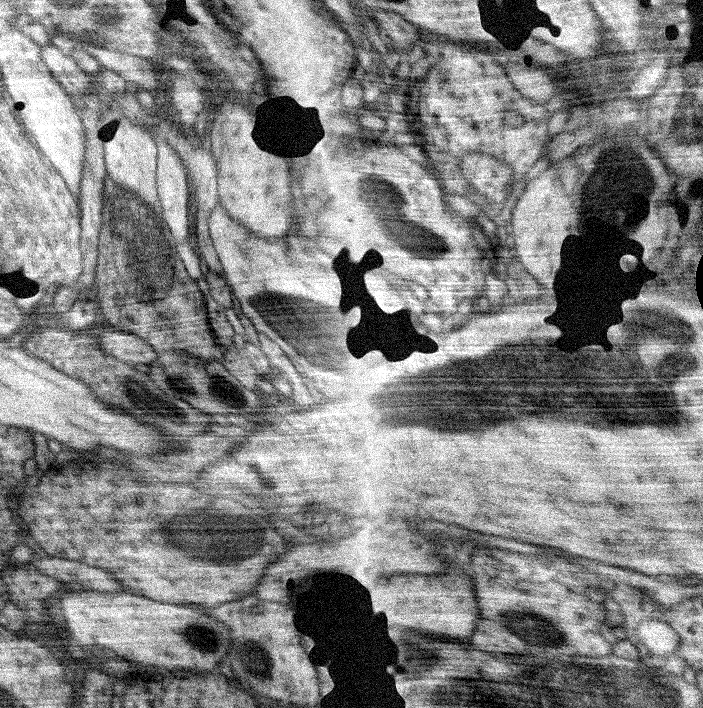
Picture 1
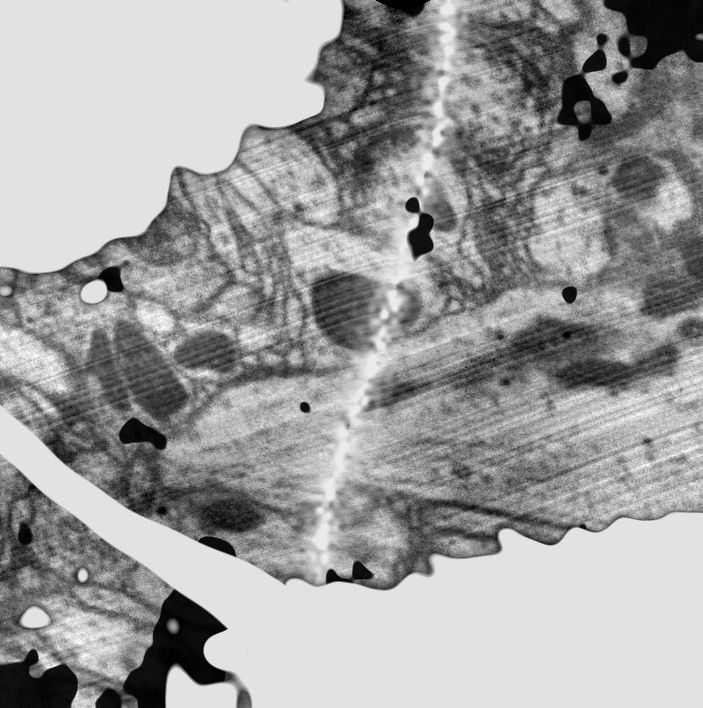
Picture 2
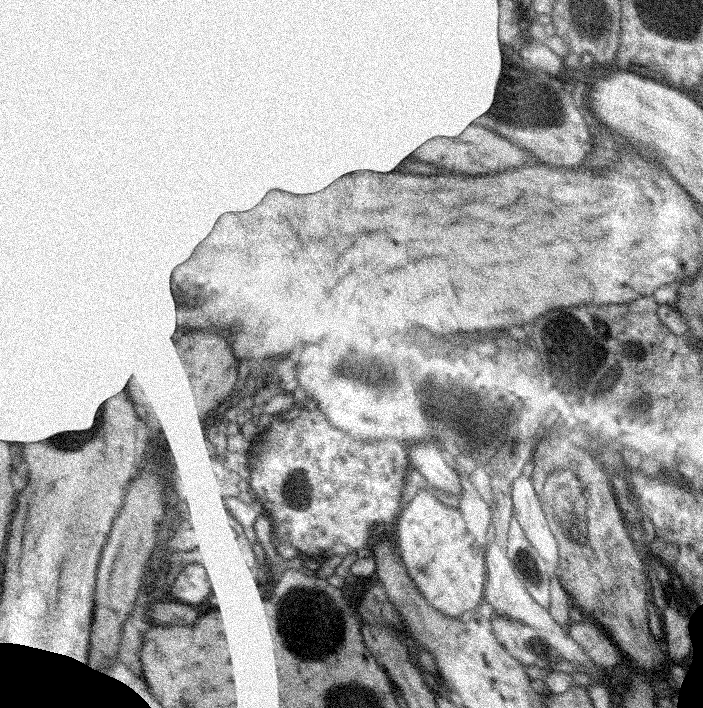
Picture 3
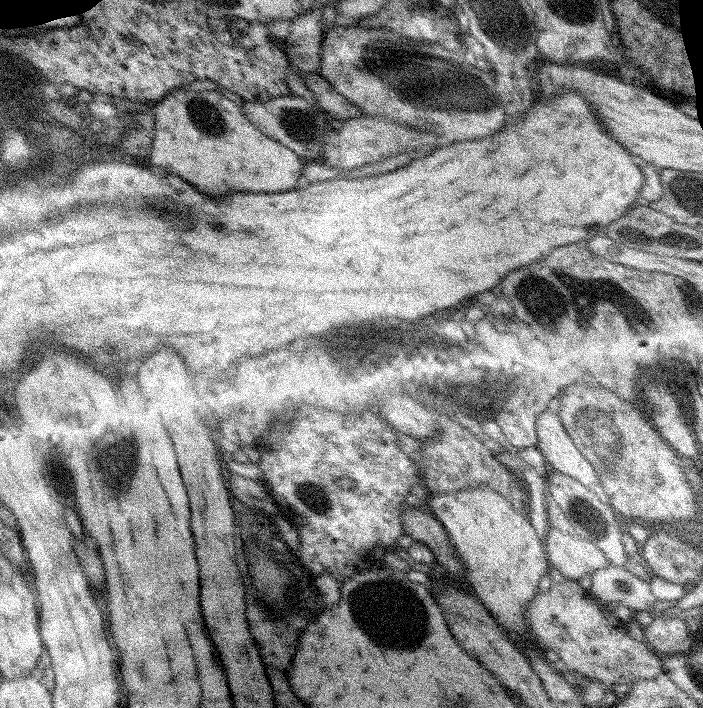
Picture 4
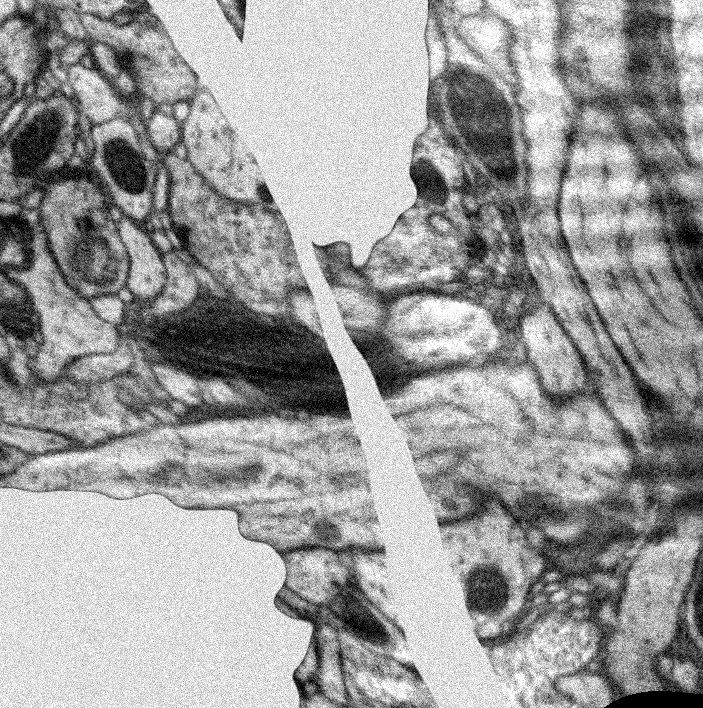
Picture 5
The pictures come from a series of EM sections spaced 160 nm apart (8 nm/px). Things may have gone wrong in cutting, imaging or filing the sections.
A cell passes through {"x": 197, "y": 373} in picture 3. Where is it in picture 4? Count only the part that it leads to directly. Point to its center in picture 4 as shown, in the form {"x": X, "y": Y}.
{"x": 164, "y": 382}

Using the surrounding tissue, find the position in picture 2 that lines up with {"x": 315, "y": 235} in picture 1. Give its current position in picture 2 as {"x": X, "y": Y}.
{"x": 377, "y": 218}

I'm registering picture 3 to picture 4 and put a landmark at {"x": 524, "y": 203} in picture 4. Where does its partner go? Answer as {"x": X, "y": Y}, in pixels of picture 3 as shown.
{"x": 593, "y": 246}

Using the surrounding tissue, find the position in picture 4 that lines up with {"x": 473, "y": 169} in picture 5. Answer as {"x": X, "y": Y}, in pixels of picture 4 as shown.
{"x": 274, "y": 527}

